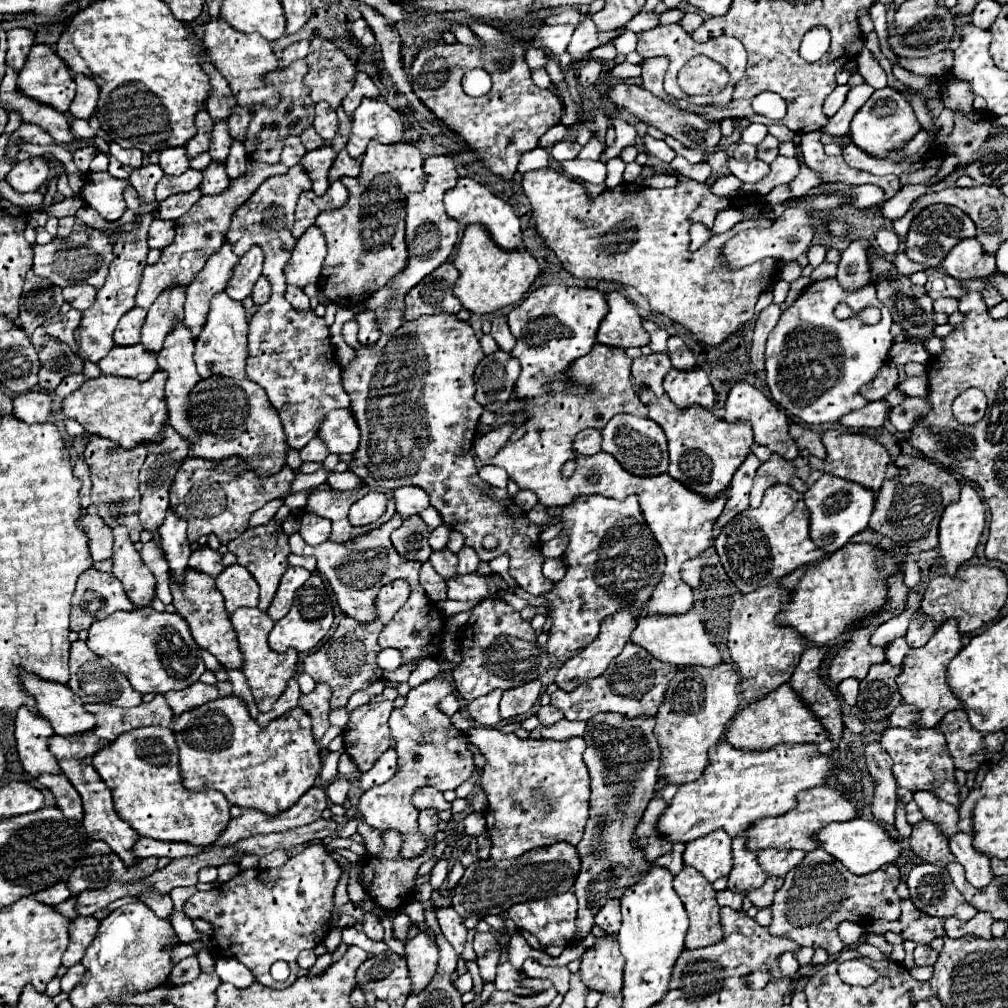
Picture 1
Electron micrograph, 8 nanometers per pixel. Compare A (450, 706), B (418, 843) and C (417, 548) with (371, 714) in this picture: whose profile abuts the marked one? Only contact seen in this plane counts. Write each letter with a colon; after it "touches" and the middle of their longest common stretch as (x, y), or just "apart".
A: apart
B: touches (388, 723)
C: apart

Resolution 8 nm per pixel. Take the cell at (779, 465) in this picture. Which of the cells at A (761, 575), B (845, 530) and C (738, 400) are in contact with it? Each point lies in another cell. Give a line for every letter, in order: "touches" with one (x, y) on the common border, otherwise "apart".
A: touches (774, 485)
B: touches (812, 484)
C: touches (786, 458)

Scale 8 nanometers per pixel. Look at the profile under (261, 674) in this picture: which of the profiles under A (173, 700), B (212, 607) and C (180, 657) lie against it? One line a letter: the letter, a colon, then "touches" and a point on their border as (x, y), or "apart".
A: apart
B: touches (237, 640)
C: apart

